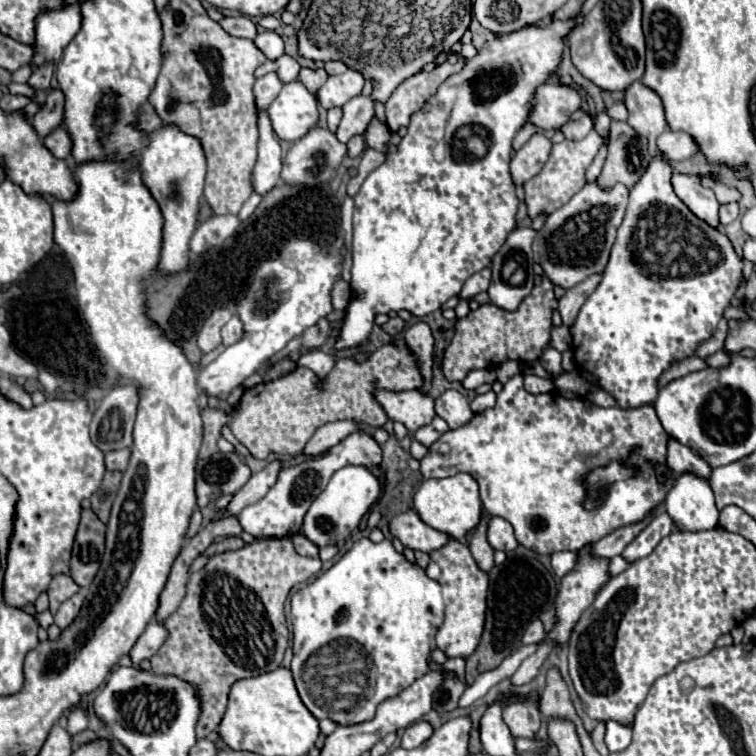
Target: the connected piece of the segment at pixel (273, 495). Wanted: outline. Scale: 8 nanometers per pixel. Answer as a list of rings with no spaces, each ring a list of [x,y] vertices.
[[[365,429],[353,431],[341,443],[327,449],[317,459],[309,459],[307,463],[299,463],[295,467],[283,469],[279,473],[277,483],[267,491],[267,495],[261,501],[245,507],[237,515],[239,523],[253,537],[289,537],[289,535],[297,533],[299,527],[301,527],[301,519],[303,519],[305,511],[309,509],[309,503],[327,487],[327,483],[329,483],[329,479],[333,477],[335,471],[339,471],[343,467],[349,467],[349,465],[365,467],[367,471],[371,471],[373,467],[383,465],[383,449],[373,439],[373,435],[367,433]]]

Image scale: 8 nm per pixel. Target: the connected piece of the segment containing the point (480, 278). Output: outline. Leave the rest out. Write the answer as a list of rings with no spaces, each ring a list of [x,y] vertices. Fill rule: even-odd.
[[[483,269],[483,271],[479,271],[479,273],[471,275],[471,277],[465,281],[465,285],[463,285],[463,289],[461,289],[459,297],[469,301],[469,299],[471,299],[471,297],[475,297],[477,293],[487,291],[487,287],[489,287],[489,279],[491,279],[491,271],[489,271],[489,269]]]

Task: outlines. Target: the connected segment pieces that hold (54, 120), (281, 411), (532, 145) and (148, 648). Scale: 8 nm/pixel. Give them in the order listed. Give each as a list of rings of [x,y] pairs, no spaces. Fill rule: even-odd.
[[[53,89],[39,115],[33,117],[33,125],[39,137],[45,137],[53,127],[61,125],[61,111],[63,111],[63,95],[59,89]]]
[[[395,339],[393,343],[379,347],[363,363],[357,363],[351,357],[337,359],[327,379],[329,383],[325,383],[325,391],[313,391],[311,369],[297,367],[285,377],[247,389],[239,401],[239,407],[231,413],[213,411],[209,407],[203,409],[201,411],[203,445],[199,457],[209,457],[217,451],[217,439],[221,437],[219,429],[227,421],[231,425],[233,435],[239,439],[239,443],[243,443],[249,449],[251,457],[255,459],[267,459],[271,453],[277,453],[281,457],[299,455],[305,443],[315,433],[315,429],[325,423],[351,419],[359,425],[371,425],[371,427],[385,425],[387,415],[371,395],[375,387],[383,387],[391,391],[409,391],[409,389],[419,389],[423,385],[417,359],[415,355],[409,355],[409,349],[405,347],[403,339]]]
[[[533,135],[511,159],[511,177],[519,187],[535,177],[545,165],[551,151],[551,141],[545,135]]]
[[[151,621],[145,627],[143,635],[133,645],[133,649],[129,651],[131,663],[137,667],[143,659],[151,659],[157,653],[157,649],[161,647],[161,643],[165,643],[165,627],[157,621]]]

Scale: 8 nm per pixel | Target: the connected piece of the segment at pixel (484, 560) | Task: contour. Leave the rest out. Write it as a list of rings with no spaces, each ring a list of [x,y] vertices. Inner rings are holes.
[[[483,515],[481,523],[477,525],[473,539],[469,543],[469,549],[471,549],[471,555],[475,557],[479,569],[489,571],[493,567],[493,549],[489,547],[489,543],[485,543],[485,523],[487,523],[487,515]]]

